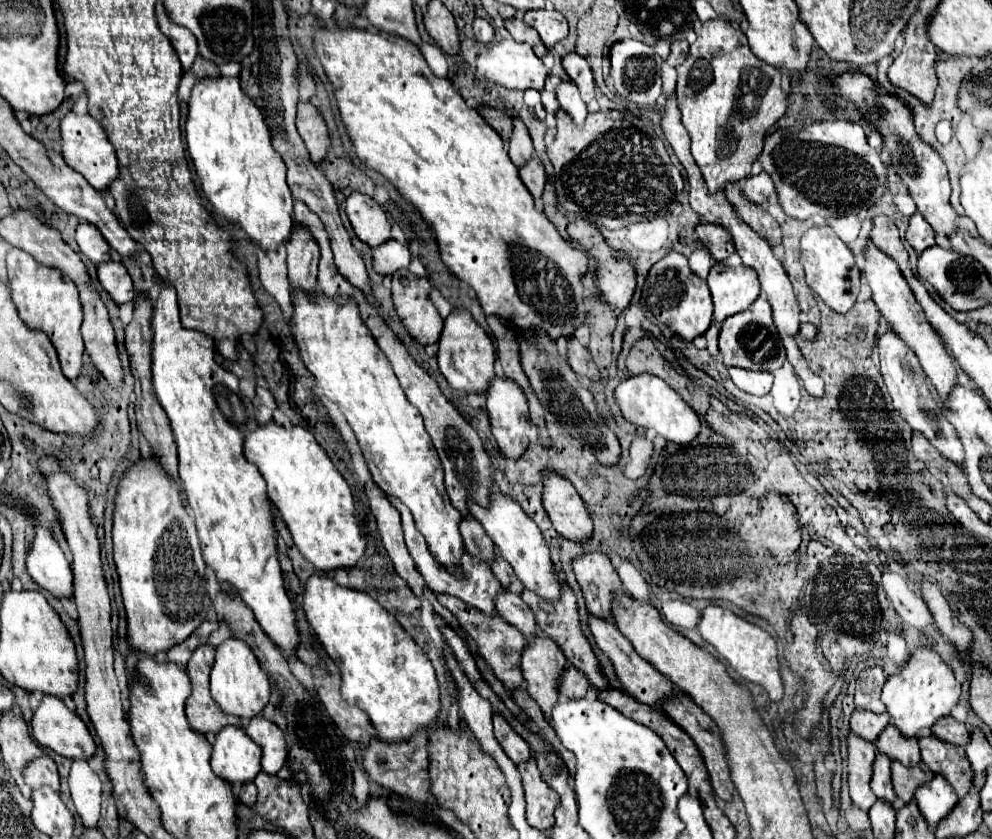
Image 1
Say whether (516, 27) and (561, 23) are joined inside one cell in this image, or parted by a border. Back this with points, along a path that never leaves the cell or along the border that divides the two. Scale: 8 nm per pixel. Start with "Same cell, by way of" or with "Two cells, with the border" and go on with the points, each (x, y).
Two cells, with the border (522, 14), (523, 22), (537, 30), (543, 44), (548, 49)

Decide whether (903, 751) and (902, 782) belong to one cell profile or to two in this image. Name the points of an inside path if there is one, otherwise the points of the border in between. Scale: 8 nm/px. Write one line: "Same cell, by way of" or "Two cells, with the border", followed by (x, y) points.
Two cells, with the border (893, 762), (900, 762), (900, 765), (903, 765), (905, 768), (914, 768), (917, 767), (921, 761)

